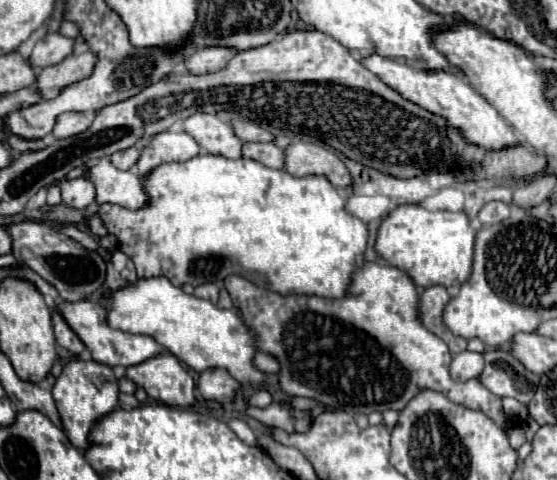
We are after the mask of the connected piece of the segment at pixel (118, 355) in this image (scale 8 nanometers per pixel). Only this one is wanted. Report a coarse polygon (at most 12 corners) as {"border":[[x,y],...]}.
{"border":[[59,302],[95,362],[133,366],[163,352],[151,336],[113,330],[107,308]]}

